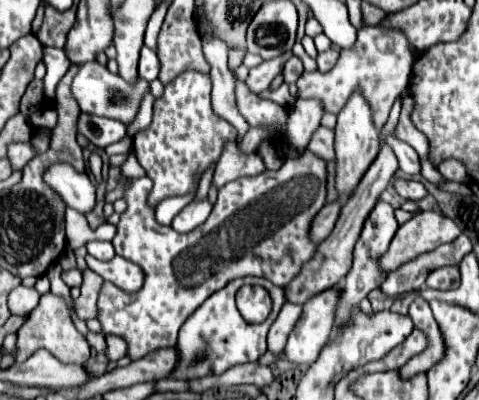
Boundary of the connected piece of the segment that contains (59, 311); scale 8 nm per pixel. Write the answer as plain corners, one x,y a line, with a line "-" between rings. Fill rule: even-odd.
52,292
44,294
38,302
38,306
28,314
24,326
18,330
18,350
16,350
16,364
26,362
36,350
48,350
54,354
62,364
86,364
90,358
90,346
86,338
76,330
76,326
70,320
68,308
60,296
54,296

